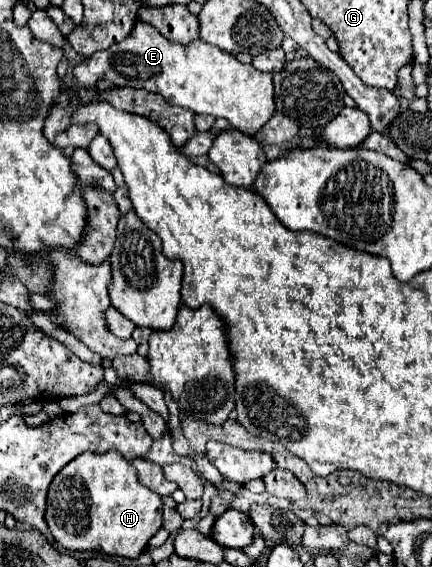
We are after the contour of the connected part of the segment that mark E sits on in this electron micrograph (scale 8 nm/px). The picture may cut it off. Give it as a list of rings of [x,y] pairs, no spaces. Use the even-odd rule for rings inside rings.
[[[142,19],[136,21],[124,41],[110,45],[106,51],[96,51],[72,69],[72,83],[78,89],[88,89],[102,79],[112,81],[116,87],[148,89],[162,95],[170,105],[190,109],[192,113],[226,117],[234,129],[246,135],[256,133],[274,113],[274,83],[270,73],[240,63],[234,55],[200,39],[190,45],[168,41]]]

